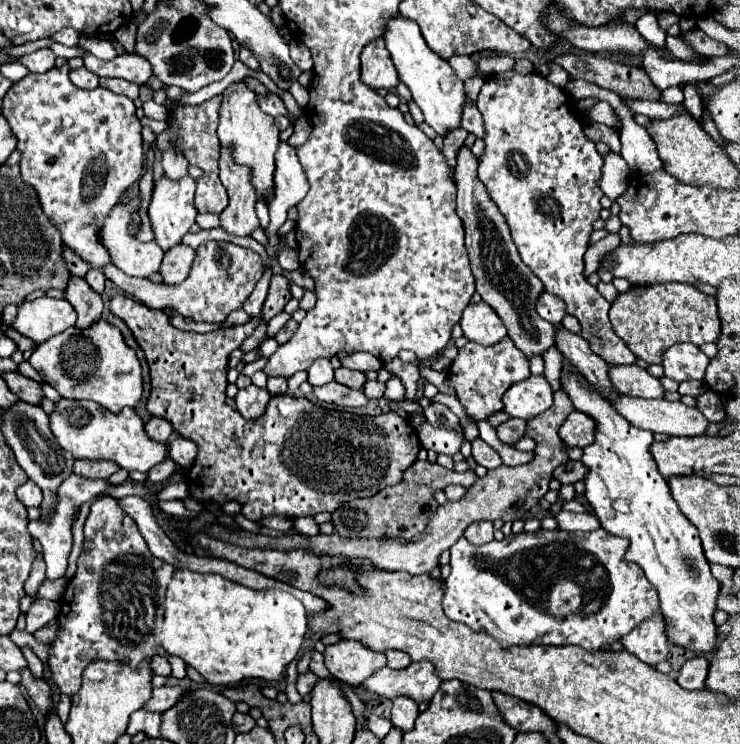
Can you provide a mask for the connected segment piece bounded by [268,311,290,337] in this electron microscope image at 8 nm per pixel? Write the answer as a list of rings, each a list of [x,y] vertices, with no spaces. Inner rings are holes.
[[[280,311],[280,315],[274,315],[274,317],[270,319],[270,323],[268,323],[268,337],[274,337],[276,331],[286,325],[288,319],[290,319],[290,315],[288,315],[286,311]]]

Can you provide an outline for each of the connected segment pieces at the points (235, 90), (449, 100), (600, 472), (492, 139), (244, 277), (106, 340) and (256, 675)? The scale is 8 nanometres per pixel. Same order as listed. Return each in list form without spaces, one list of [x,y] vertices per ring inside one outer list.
[[[242,81],[232,83],[222,93],[222,105],[220,105],[220,123],[218,123],[218,139],[224,143],[224,147],[230,149],[232,157],[240,165],[248,165],[252,169],[252,181],[260,195],[266,195],[268,203],[274,195],[274,153],[280,143],[278,129],[274,125],[274,117],[260,111],[258,95],[250,91]]]
[[[398,13],[392,21],[388,21],[384,41],[398,71],[398,79],[412,91],[412,99],[424,113],[424,121],[440,137],[446,137],[450,131],[458,129],[464,107],[464,81],[456,77],[446,59],[430,51],[430,47],[424,43],[420,27],[412,19],[404,19],[404,15]]]
[[[562,357],[562,369],[560,369],[560,379],[562,379],[562,391],[572,399],[574,409],[580,409],[580,413],[590,415],[596,421],[596,441],[588,447],[584,447],[582,463],[590,469],[586,475],[586,499],[592,505],[594,513],[598,515],[602,527],[610,531],[612,535],[622,535],[630,539],[630,547],[626,551],[626,559],[638,563],[650,583],[658,589],[660,597],[660,609],[664,615],[666,623],[666,639],[676,645],[690,649],[694,653],[708,653],[716,647],[716,625],[712,621],[712,615],[716,611],[716,599],[720,591],[720,583],[712,577],[710,565],[704,557],[700,537],[696,527],[684,517],[684,513],[678,509],[676,501],[670,495],[668,483],[660,477],[656,463],[650,455],[650,445],[654,441],[650,431],[632,427],[604,397],[600,397],[596,391],[584,387],[582,373]]]
[[[504,71],[504,73],[494,73],[490,77],[484,79],[484,85],[480,89],[480,95],[478,95],[478,103],[476,103],[478,111],[482,113],[484,117],[484,125],[486,125],[486,137],[484,137],[484,143],[486,143],[486,149],[484,149],[484,155],[480,157],[480,165],[478,165],[478,179],[484,183],[484,187],[488,189],[492,201],[498,205],[500,213],[506,217],[506,223],[510,227],[510,233],[512,233],[512,241],[520,253],[520,259],[530,267],[530,271],[544,283],[544,291],[546,293],[552,293],[556,297],[560,297],[564,303],[566,303],[566,313],[568,315],[574,315],[578,321],[580,321],[580,337],[584,337],[592,351],[596,355],[600,355],[608,365],[632,365],[636,363],[636,355],[616,337],[612,325],[610,325],[610,319],[608,319],[608,311],[610,311],[610,303],[596,291],[596,287],[592,287],[586,277],[582,275],[584,273],[584,253],[588,249],[588,237],[592,233],[592,223],[600,217],[600,197],[604,195],[602,189],[598,187],[598,179],[600,179],[600,171],[602,171],[602,155],[596,151],[596,145],[584,135],[582,131],[582,121],[578,121],[578,117],[572,113],[570,109],[570,97],[564,93],[564,89],[552,85],[546,77],[538,75],[538,73],[530,73],[530,75],[520,75],[516,71]]]
[[[208,241],[196,249],[196,261],[192,261],[192,271],[184,283],[178,285],[164,285],[164,283],[150,283],[148,279],[136,279],[124,275],[118,267],[108,263],[104,267],[106,279],[110,279],[116,287],[120,287],[128,297],[144,303],[150,309],[172,307],[186,319],[192,321],[206,321],[206,323],[222,323],[232,311],[242,309],[244,299],[252,293],[254,285],[264,273],[264,261],[252,249],[226,243],[226,241]]]
[[[102,319],[90,329],[70,327],[44,341],[28,361],[66,399],[96,401],[104,409],[118,413],[124,407],[136,407],[142,397],[142,371],[136,353],[124,343],[120,331]]]
[[[176,569],[166,589],[164,609],[162,647],[168,655],[184,659],[184,663],[194,667],[210,685],[218,687],[226,687],[242,679],[280,679],[288,663],[298,657],[298,649],[302,647],[306,635],[306,609],[290,593],[272,589],[256,591],[214,573],[204,575],[188,569]]]

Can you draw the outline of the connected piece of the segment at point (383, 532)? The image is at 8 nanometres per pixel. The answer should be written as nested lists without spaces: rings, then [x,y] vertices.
[[[416,461],[412,467],[408,467],[408,471],[404,473],[404,479],[398,485],[384,487],[374,497],[354,499],[352,503],[340,505],[332,513],[332,523],[342,537],[350,537],[350,539],[370,539],[370,537],[374,539],[388,539],[388,537],[390,539],[392,537],[412,539],[414,535],[420,535],[424,531],[424,527],[428,525],[430,513],[434,513],[438,507],[438,503],[432,497],[434,491],[438,489],[442,491],[450,483],[460,483],[460,485],[464,483],[466,487],[470,487],[476,479],[478,477],[472,471],[456,473],[456,471],[440,467],[438,463]]]

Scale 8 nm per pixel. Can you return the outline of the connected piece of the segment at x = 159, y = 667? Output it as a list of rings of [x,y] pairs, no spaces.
[[[154,657],[152,661],[150,661],[150,667],[152,667],[152,671],[156,673],[156,675],[164,675],[164,677],[168,677],[170,675],[170,663],[166,661],[166,657]]]

